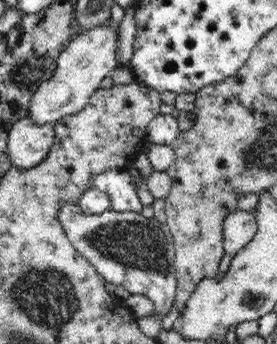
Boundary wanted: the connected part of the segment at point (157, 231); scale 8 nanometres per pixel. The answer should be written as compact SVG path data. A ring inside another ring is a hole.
M71 202L59 206L57 218L75 250L87 258L107 282L123 286L131 294L147 296L161 318L171 312L173 300L177 298L177 270L175 242L169 224L145 218L141 212L109 210L93 216Z

